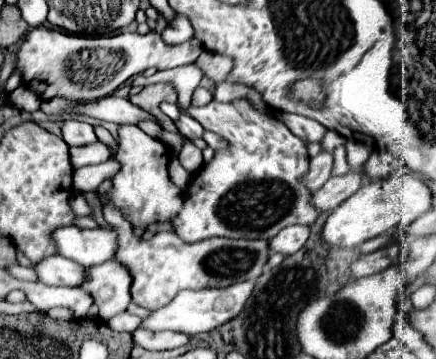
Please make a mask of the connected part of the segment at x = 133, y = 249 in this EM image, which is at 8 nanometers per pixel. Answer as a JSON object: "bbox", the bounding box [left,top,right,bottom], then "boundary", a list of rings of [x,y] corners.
{"bbox":[103,209,269,309],"boundary":[[[103,209],[103,215],[117,233],[117,251],[113,259],[131,273],[131,299],[145,309],[157,309],[169,303],[169,299],[183,289],[219,289],[257,279],[269,257],[267,241],[211,237],[197,243],[185,243],[171,229],[159,231],[153,239],[143,241],[131,233],[131,225],[117,213],[117,209]]]}

